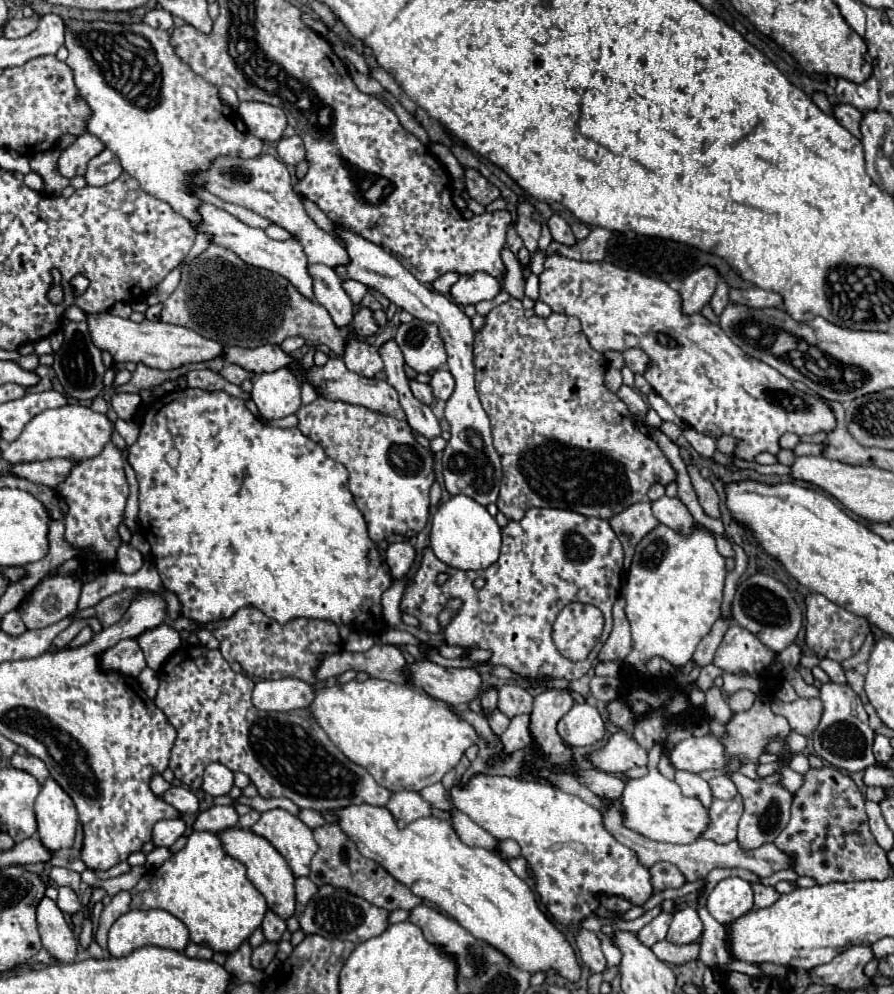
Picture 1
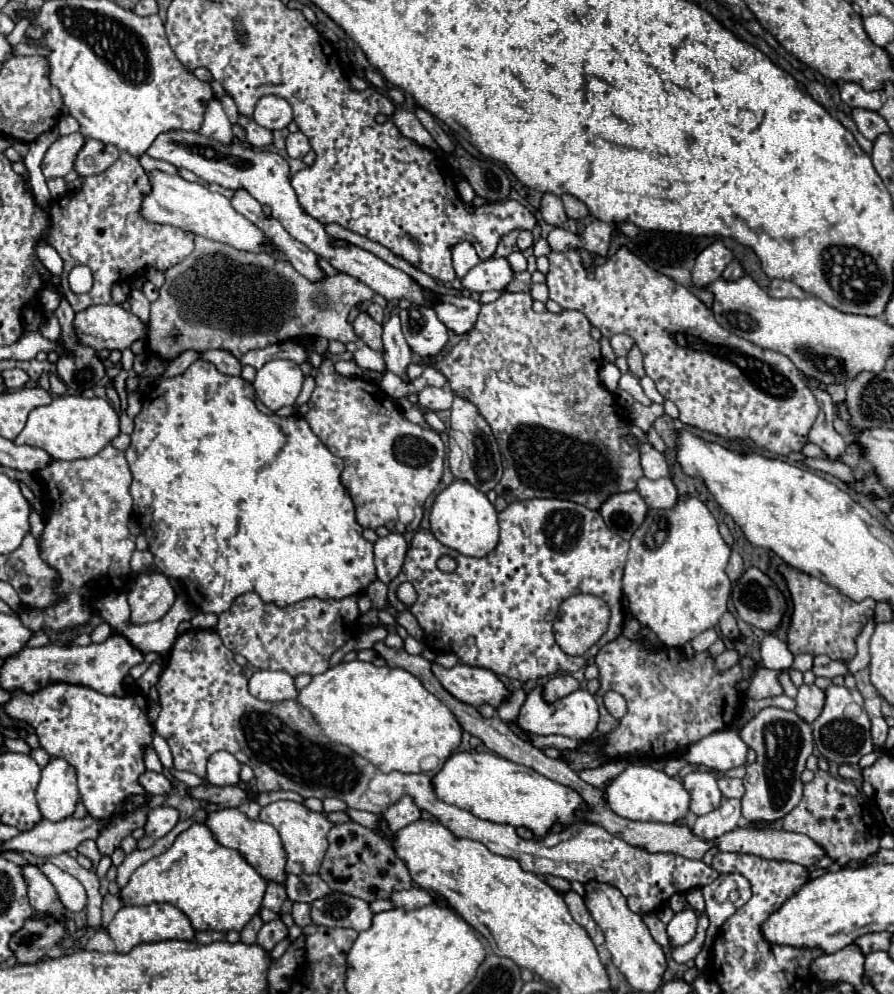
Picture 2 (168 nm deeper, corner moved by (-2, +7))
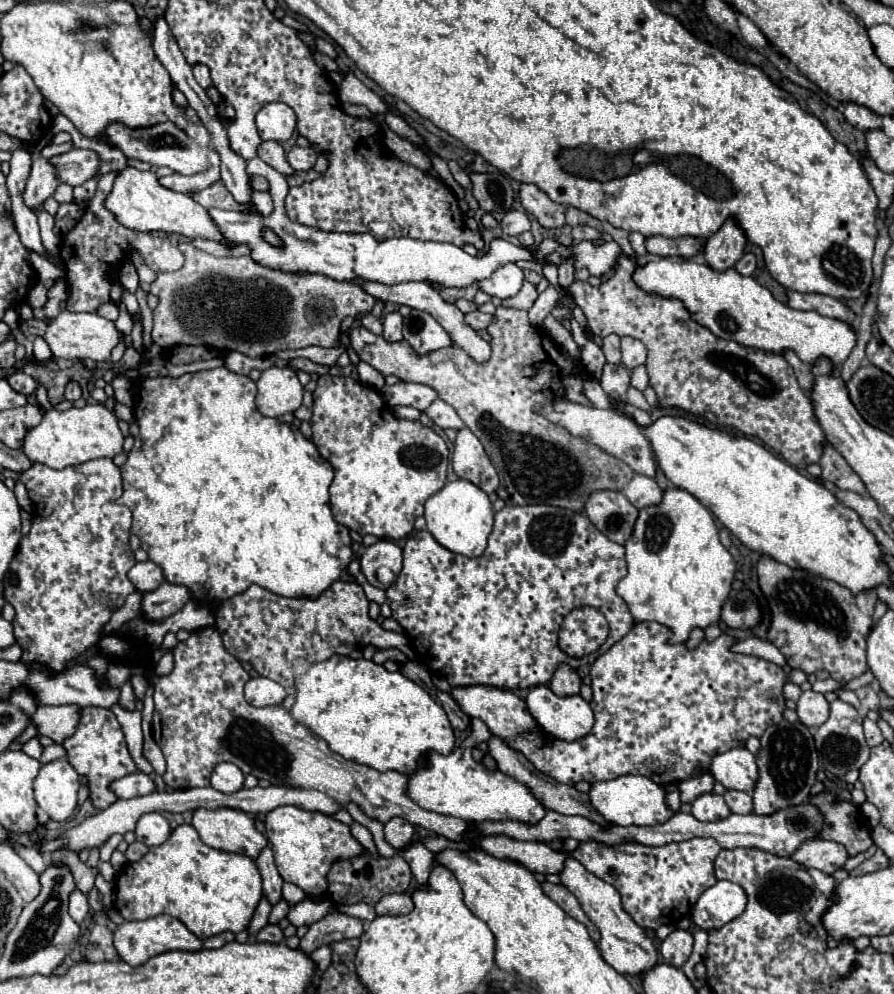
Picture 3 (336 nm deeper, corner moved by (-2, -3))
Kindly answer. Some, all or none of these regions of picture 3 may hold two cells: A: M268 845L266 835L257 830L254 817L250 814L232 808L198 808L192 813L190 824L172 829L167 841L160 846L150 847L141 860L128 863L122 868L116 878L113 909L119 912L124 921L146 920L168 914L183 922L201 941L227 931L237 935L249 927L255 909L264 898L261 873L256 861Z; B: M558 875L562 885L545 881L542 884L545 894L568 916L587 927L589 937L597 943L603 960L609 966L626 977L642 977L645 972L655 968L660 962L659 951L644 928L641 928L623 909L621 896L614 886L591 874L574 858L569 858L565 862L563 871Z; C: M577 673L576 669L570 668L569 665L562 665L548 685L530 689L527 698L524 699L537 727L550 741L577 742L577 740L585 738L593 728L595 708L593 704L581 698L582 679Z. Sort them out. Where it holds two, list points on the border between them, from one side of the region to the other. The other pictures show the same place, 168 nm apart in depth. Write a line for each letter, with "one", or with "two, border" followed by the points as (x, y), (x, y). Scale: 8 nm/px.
A: two, border (190, 824), (204, 843), (222, 851), (244, 853), (255, 861)
B: two, border (562, 885), (574, 895), (582, 911), (597, 928), (599, 932), (597, 944)
C: two, border (548, 685), (557, 695), (579, 694)

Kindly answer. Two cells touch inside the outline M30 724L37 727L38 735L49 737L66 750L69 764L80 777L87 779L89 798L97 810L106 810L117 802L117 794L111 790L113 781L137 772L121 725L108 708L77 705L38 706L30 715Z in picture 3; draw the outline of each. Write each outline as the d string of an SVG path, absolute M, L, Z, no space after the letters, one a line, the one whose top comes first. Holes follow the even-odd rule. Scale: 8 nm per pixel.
M77 705L38 706L30 715L30 724L37 727L38 735L47 736L61 745L75 732L79 718L80 707Z
M80 707L80 718L75 732L65 738L60 746L66 750L69 764L80 777L87 779L89 798L97 810L106 810L117 802L117 794L111 790L113 781L137 772L121 725L108 708Z

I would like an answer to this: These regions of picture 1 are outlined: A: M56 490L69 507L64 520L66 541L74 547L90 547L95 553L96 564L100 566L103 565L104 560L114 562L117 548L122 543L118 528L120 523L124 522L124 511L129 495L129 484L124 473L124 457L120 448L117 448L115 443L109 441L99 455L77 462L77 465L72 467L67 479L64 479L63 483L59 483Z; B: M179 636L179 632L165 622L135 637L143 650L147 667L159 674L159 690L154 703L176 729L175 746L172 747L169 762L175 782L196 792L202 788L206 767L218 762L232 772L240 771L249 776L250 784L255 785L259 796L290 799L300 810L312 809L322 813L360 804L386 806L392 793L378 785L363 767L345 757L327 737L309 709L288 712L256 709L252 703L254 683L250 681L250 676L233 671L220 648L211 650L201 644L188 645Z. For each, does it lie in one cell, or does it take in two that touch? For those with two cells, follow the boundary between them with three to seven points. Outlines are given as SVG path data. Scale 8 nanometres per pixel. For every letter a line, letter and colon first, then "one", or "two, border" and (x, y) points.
A: one
B: two, border (184, 642), (162, 663), (158, 672)

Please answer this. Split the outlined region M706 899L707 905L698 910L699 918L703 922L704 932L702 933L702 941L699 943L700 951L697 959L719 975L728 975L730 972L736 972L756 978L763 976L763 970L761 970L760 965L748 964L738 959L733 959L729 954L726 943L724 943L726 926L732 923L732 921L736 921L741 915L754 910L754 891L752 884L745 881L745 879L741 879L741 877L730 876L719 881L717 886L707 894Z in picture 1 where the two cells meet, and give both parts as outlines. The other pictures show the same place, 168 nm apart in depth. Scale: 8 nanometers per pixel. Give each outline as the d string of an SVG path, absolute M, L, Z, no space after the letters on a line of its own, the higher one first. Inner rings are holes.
M741 877L722 879L707 894L706 899L706 908L711 916L724 926L754 910L752 884Z
M706 906L698 910L698 915L703 922L704 932L697 959L706 967L719 975L730 972L742 973L751 977L760 978L763 976L758 964L748 964L738 959L733 959L729 954L724 936L726 935L726 926L721 925L711 916Z

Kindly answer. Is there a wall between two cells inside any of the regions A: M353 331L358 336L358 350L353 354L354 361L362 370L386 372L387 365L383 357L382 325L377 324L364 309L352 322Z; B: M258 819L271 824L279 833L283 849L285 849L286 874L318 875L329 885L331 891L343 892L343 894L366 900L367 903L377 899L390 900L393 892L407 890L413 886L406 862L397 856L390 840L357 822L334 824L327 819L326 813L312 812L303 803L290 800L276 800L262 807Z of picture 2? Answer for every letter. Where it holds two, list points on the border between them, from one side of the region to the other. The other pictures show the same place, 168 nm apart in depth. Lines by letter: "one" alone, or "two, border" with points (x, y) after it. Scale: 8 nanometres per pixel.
A: two, border (359, 342), (364, 342), (382, 353)
B: two, border (334, 824), (328, 830), (326, 836), (327, 849), (322, 857), (318, 874)

